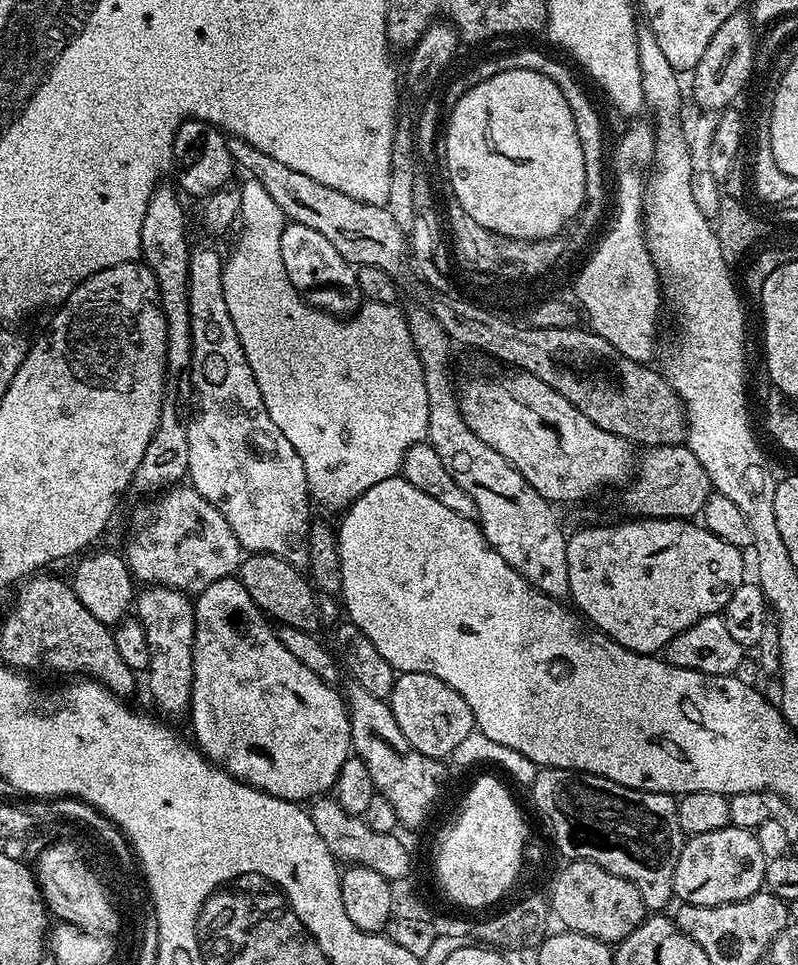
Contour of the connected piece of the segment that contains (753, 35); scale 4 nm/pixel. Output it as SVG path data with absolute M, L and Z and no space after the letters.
M741 10L730 14L718 30L714 30L714 38L710 38L710 46L702 53L698 66L690 73L692 79L692 100L696 108L705 112L721 110L735 105L740 91L751 81L754 76L756 62L756 46L758 32L754 27L753 17L747 11Z

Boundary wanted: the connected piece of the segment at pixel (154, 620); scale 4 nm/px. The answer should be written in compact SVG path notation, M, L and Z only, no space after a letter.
M148 586L140 591L134 596L134 616L142 630L146 630L146 642L150 642L150 666L146 673L148 692L156 703L157 713L165 712L160 713L165 717L180 716L183 712L185 715L192 706L196 605L189 593L176 588Z

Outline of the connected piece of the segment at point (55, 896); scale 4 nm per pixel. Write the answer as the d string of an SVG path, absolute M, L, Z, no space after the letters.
M58 840L41 852L37 864L34 864L34 875L49 913L55 919L82 929L88 928L88 932L98 936L106 936L116 928L116 916L110 910L104 893L76 852L68 848L66 840Z

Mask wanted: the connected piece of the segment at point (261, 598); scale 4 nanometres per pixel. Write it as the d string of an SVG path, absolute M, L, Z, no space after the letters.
M254 552L241 559L238 578L244 583L250 598L260 607L261 612L275 621L277 625L285 624L294 626L298 630L315 633L316 627L322 623L320 600L309 577L290 562L274 554Z

